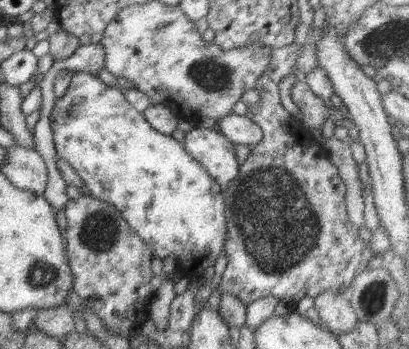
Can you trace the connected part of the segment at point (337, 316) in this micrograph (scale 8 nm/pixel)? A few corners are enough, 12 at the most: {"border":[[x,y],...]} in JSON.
{"border":[[325,290],[314,308],[324,326],[347,333],[359,322],[343,291]]}

